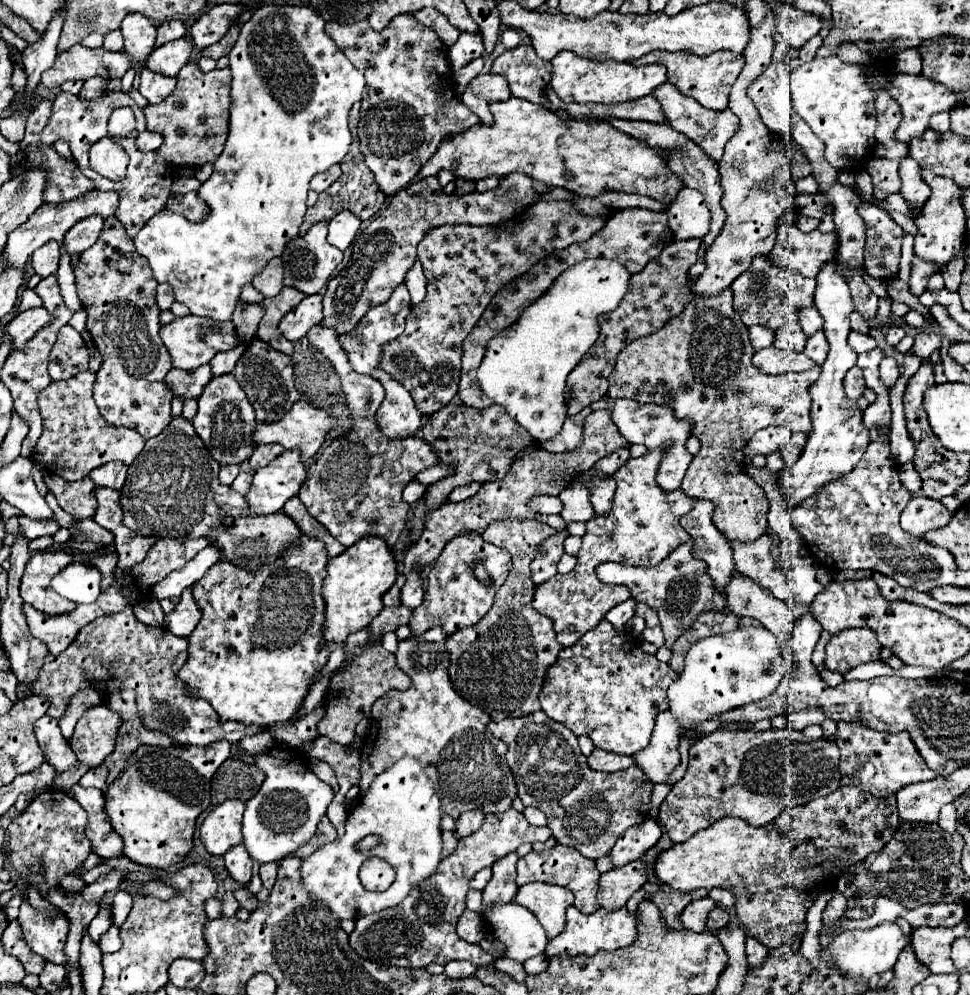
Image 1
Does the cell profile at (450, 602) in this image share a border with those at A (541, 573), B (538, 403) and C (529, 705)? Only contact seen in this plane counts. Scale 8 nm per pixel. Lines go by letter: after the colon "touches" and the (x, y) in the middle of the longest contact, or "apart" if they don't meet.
A: apart
B: apart
C: touches (499, 586)

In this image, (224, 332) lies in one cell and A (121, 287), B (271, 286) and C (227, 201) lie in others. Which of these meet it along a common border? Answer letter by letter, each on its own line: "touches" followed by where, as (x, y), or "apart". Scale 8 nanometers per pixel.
A: touches (165, 346)
B: apart
C: touches (209, 318)

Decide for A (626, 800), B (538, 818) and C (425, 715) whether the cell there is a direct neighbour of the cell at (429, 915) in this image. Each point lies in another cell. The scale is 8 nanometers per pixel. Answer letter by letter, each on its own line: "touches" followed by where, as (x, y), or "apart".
A: touches (549, 829)
B: touches (531, 822)
C: touches (499, 811)

